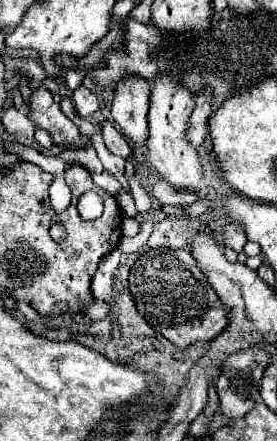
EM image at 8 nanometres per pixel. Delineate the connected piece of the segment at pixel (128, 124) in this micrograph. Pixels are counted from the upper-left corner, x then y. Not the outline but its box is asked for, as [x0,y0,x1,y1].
[112,77,150,145]

